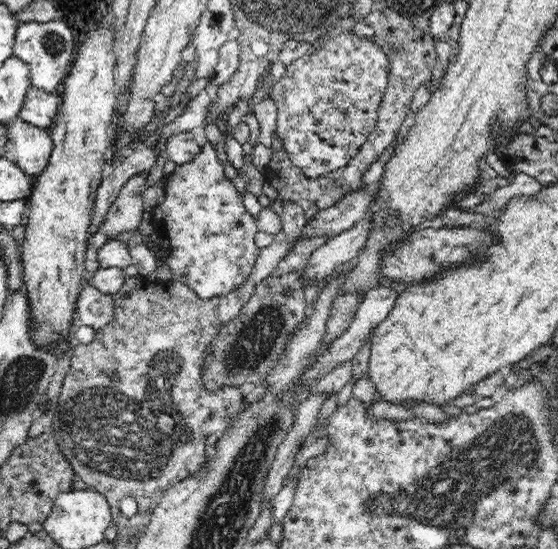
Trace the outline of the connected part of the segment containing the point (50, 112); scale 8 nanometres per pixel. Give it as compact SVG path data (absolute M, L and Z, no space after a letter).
M31 86L25 97L18 117L33 126L45 129L53 124L57 116L62 96Z

